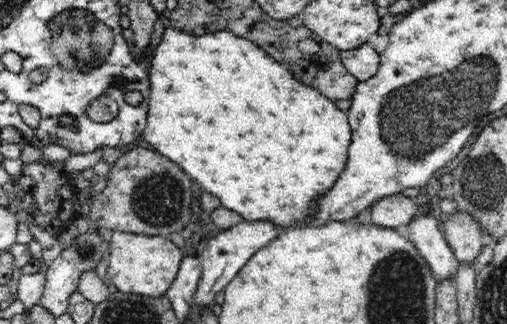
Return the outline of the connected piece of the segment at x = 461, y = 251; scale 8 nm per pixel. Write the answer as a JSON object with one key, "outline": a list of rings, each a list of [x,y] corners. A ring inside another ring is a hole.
{"outline":[[[458,210],[444,221],[444,233],[460,262],[474,262],[484,245],[482,226],[470,212]]]}

